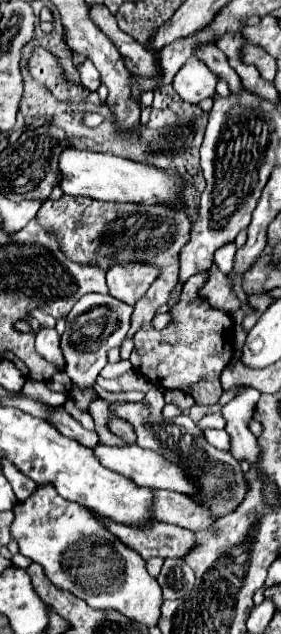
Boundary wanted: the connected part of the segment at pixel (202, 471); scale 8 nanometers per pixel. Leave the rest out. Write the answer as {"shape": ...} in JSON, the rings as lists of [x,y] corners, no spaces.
{"shape":[[[153,386],[143,402],[135,404],[113,402],[109,408],[115,412],[115,416],[127,420],[135,428],[137,446],[151,448],[153,452],[167,456],[169,462],[177,462],[177,466],[185,466],[185,470],[193,470],[193,474],[197,474],[197,482],[201,482],[201,492],[205,494],[205,498],[193,498],[193,500],[205,506],[213,514],[213,518],[223,518],[225,514],[231,514],[247,496],[247,482],[243,478],[237,458],[233,458],[229,452],[209,446],[209,442],[205,442],[203,432],[195,426],[195,422],[189,416],[179,414],[169,420],[163,418],[161,416],[163,404],[165,404],[163,392]]]}

